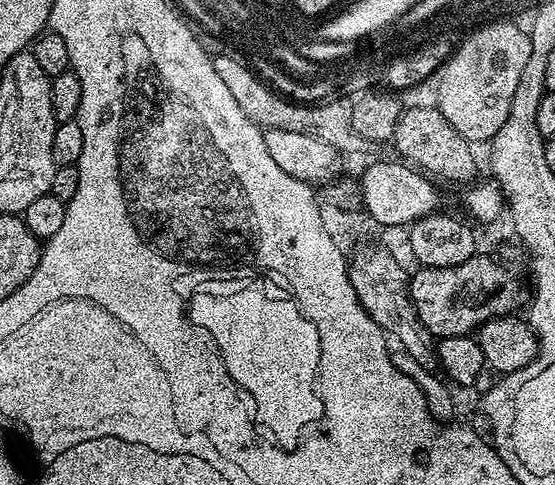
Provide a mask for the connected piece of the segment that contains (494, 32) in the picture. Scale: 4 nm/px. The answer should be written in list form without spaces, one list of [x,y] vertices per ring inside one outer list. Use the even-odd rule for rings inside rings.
[[[487,23],[479,27],[463,44],[456,46],[451,52],[451,58],[439,68],[439,100],[437,106],[445,121],[461,133],[472,145],[486,144],[505,125],[505,117],[509,117],[511,98],[517,89],[517,81],[521,81],[521,72],[531,59],[531,37],[515,23]]]

